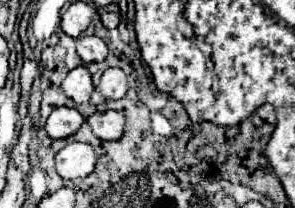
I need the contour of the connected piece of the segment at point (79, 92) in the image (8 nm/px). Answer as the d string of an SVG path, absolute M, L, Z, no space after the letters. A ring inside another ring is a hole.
M78 66L68 72L68 76L62 82L62 90L68 98L72 98L76 104L84 104L90 100L90 94L94 90L92 78L86 66Z

